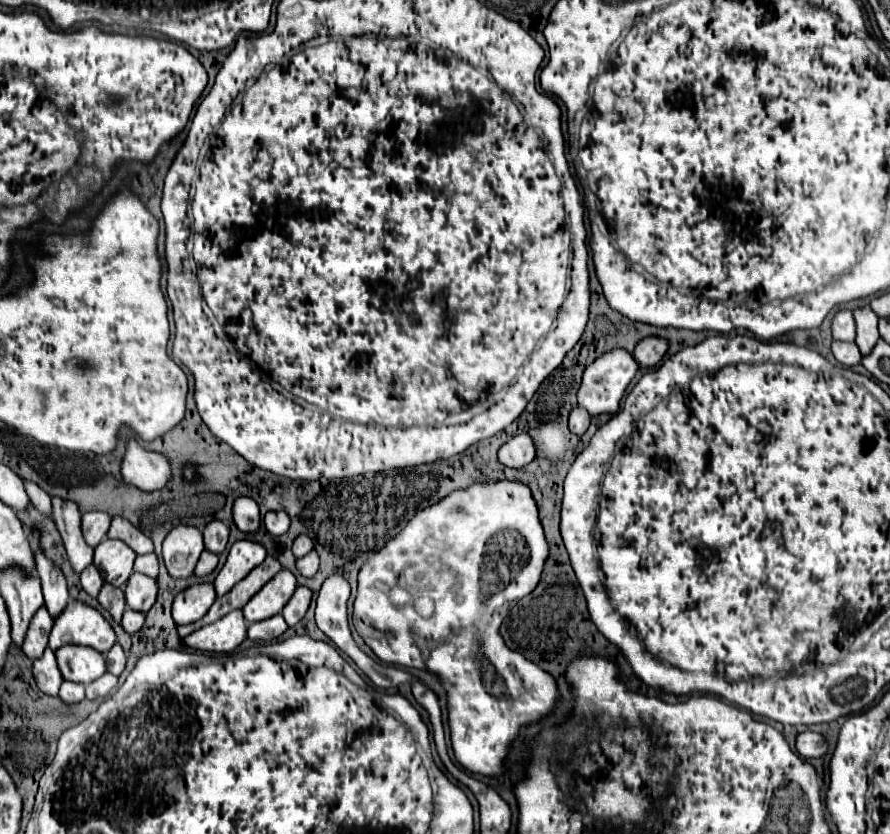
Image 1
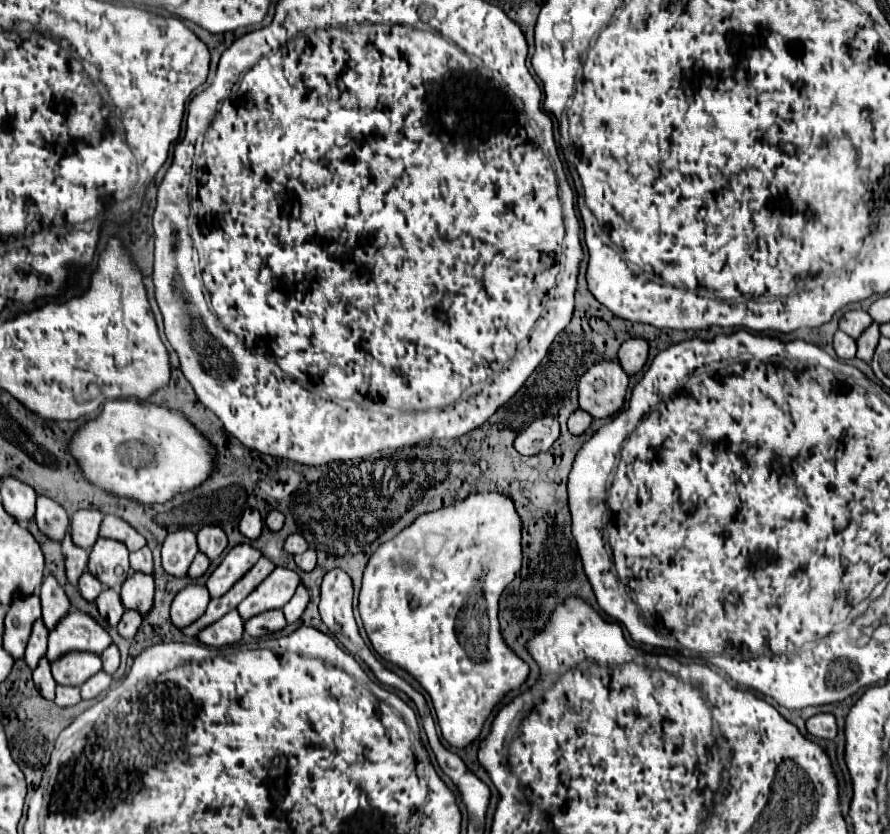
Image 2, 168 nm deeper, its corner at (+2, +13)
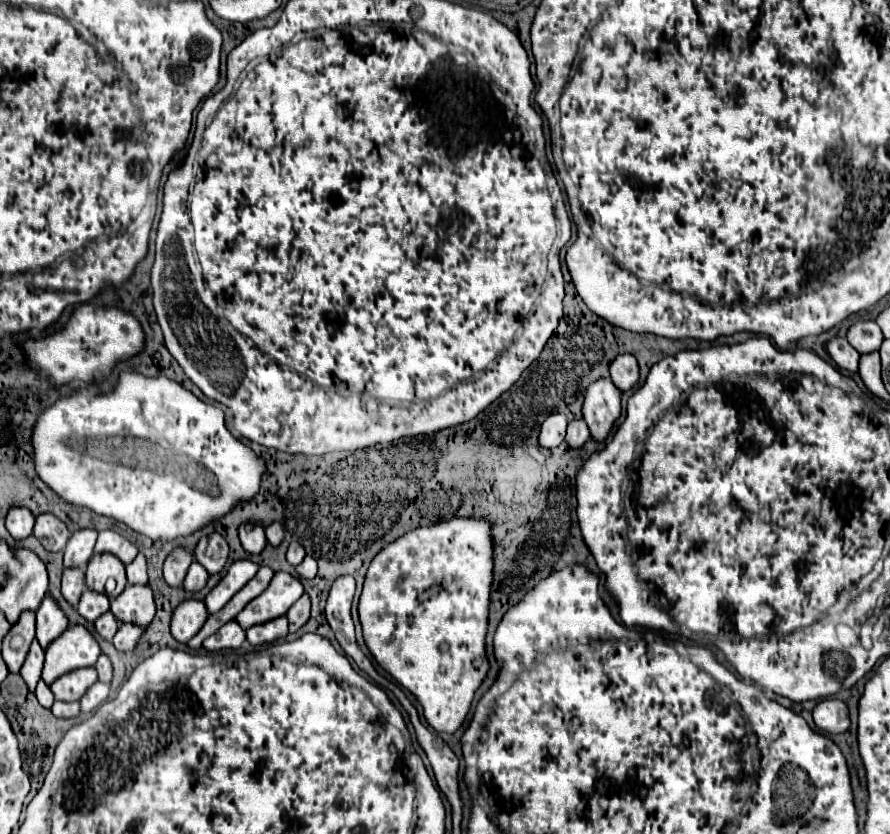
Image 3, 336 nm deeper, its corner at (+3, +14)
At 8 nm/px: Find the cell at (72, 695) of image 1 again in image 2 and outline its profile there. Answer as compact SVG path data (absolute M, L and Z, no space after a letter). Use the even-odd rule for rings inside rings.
M57 686L57 696L55 696L57 706L73 706L79 700L81 700L79 686Z

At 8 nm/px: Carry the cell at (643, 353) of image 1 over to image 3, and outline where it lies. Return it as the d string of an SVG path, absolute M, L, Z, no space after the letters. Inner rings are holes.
M620 355L610 365L610 379L622 393L630 391L638 383L638 365L636 357L632 355Z

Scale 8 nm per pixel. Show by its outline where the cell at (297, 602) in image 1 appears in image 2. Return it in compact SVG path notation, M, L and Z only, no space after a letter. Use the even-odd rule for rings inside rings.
M299 584L295 596L283 606L283 614L285 614L285 618L287 618L289 624L291 624L291 622L297 622L297 620L301 618L301 614L303 614L303 610L305 610L307 602L309 602L309 594L307 594L305 586Z

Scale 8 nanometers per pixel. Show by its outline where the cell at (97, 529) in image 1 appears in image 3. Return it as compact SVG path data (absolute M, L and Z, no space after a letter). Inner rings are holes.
M80 529L76 531L64 551L64 567L70 569L86 569L88 561L92 559L92 551L94 551L94 543L96 543L96 531L92 529Z

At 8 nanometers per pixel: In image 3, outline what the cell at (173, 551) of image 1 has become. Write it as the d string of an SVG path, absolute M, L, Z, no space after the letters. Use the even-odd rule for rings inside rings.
M176 547L164 561L164 581L170 587L180 587L184 583L190 563L192 563L192 555L186 549Z

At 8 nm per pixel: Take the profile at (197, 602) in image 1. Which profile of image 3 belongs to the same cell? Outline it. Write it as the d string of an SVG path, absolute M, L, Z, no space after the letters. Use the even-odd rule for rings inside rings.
M188 599L176 607L176 613L172 615L172 637L178 643L188 643L198 629L208 619L208 611L204 609L202 601Z

